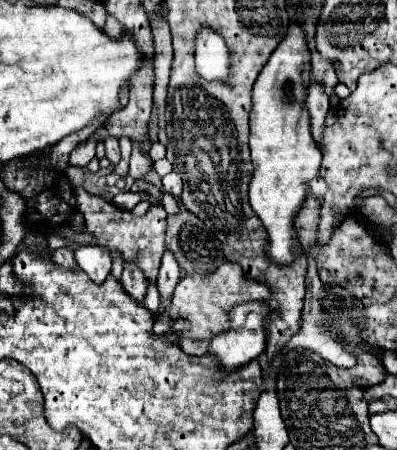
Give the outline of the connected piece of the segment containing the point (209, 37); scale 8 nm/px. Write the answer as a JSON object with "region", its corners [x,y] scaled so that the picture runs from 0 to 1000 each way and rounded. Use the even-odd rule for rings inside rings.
{"region":[[[511,62],[496,76],[496,164],[516,178],[572,178],[577,169],[577,111],[547,71]]]}

